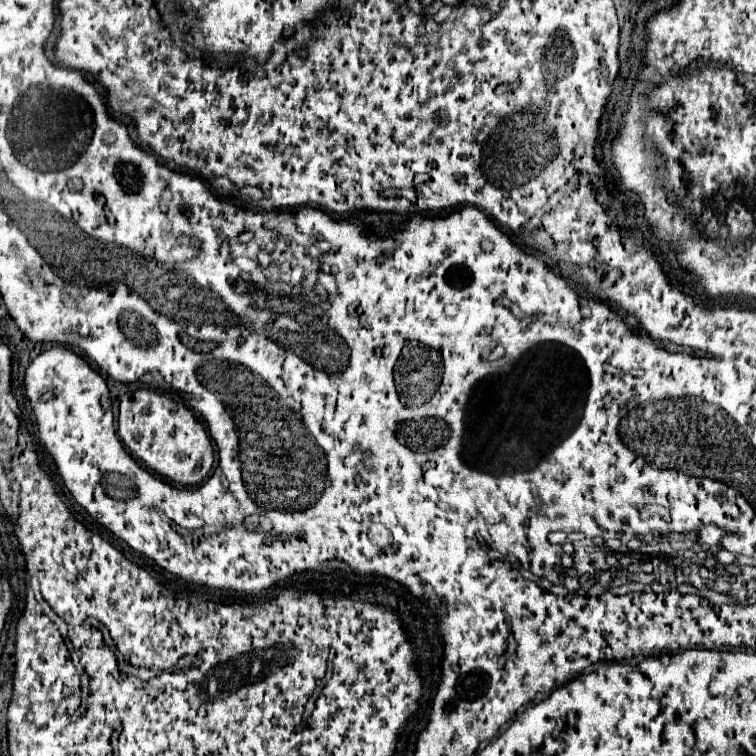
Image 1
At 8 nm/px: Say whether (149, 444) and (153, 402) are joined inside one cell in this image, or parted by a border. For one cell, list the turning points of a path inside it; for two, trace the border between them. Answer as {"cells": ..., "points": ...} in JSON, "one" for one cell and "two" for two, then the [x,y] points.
{"cells":"one","points":[[147,432],[156,418]]}

